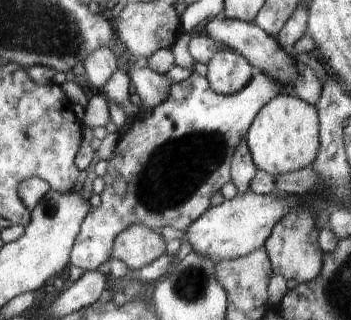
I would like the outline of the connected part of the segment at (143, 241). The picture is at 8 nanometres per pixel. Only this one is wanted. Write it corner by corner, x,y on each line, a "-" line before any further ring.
130,225
114,239
110,259
98,267
98,271
111,278
111,261
123,261
130,271
136,271
163,256
166,251
166,242
161,232
148,229
145,225

